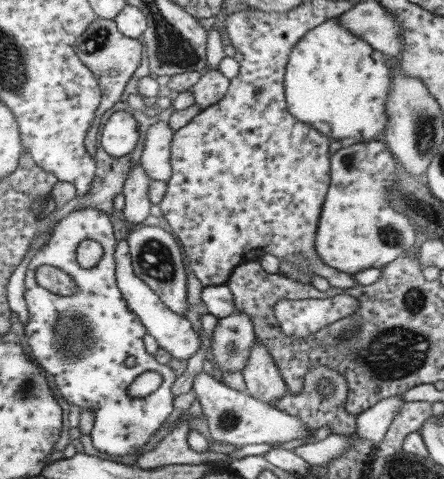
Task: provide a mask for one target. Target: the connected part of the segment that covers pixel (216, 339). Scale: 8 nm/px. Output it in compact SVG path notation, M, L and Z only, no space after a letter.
M243 311L230 314L226 318L217 319L210 338L210 362L221 372L241 372L246 368L253 348L257 342L255 324L252 318Z

